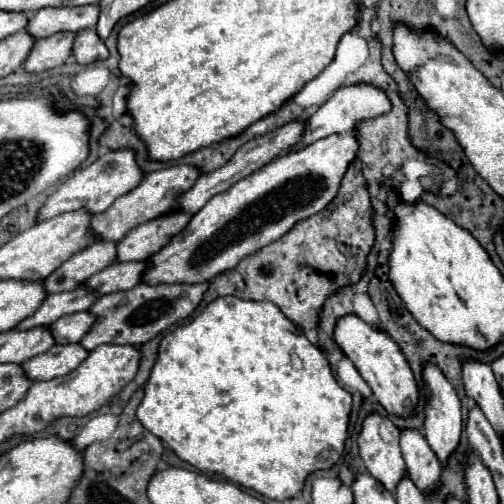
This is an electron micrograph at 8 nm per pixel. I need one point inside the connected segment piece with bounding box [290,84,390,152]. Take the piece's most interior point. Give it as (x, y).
(346, 105)

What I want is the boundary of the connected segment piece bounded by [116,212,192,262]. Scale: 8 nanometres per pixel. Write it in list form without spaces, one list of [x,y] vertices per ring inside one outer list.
[[[168,214],[154,218],[150,222],[144,222],[136,228],[132,228],[118,244],[116,244],[116,260],[118,262],[140,262],[144,256],[150,256],[156,252],[156,248],[162,248],[168,244],[184,224],[188,224],[192,216],[190,214]]]

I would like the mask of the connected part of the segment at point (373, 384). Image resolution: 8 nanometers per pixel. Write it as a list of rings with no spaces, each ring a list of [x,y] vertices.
[[[346,314],[338,318],[334,326],[334,340],[342,348],[342,352],[354,362],[362,378],[372,388],[376,400],[390,412],[398,416],[412,416],[418,404],[418,388],[416,380],[412,376],[412,370],[408,368],[408,362],[404,360],[404,354],[400,352],[398,344],[388,336],[384,330],[376,330],[364,320],[360,320],[356,314]]]

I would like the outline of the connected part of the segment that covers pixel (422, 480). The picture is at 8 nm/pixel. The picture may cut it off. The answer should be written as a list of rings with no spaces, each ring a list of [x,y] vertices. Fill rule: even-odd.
[[[414,428],[400,430],[400,448],[412,482],[422,492],[432,492],[438,486],[442,464],[438,462],[438,456],[432,452],[422,432]]]

